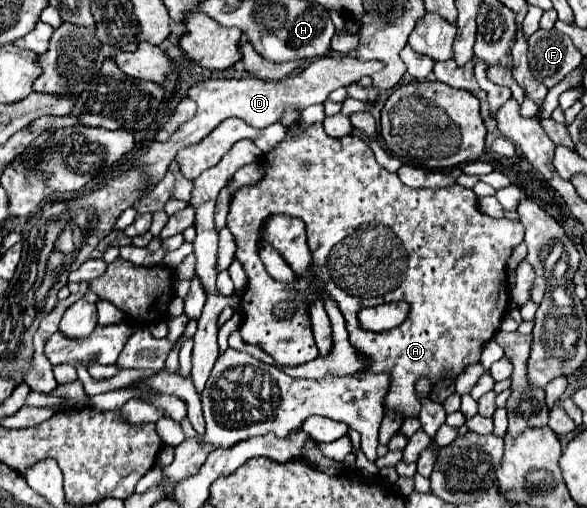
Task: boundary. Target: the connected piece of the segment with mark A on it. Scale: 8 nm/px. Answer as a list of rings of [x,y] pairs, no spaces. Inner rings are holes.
[[[312,124],[308,128],[300,128],[296,132],[286,132],[286,138],[284,142],[280,142],[280,146],[274,146],[268,154],[262,154],[262,168],[264,168],[264,176],[260,178],[260,182],[256,182],[256,186],[242,186],[240,190],[236,190],[236,194],[232,196],[232,202],[230,202],[230,212],[228,212],[228,230],[232,232],[234,236],[234,242],[236,242],[236,260],[242,262],[244,270],[246,270],[246,276],[248,276],[248,286],[242,294],[242,300],[240,300],[240,310],[242,310],[242,326],[240,326],[240,332],[242,332],[242,338],[244,342],[248,344],[254,344],[254,346],[260,346],[264,352],[268,352],[278,364],[284,364],[284,366],[300,366],[300,364],[306,364],[308,360],[314,360],[318,356],[318,348],[314,344],[314,336],[312,336],[312,328],[310,328],[310,304],[314,298],[318,298],[318,288],[322,294],[326,294],[328,298],[336,300],[340,312],[344,314],[344,320],[346,320],[346,330],[348,330],[348,336],[350,336],[350,344],[362,352],[364,356],[368,356],[370,360],[370,368],[372,372],[390,372],[392,376],[392,384],[390,384],[390,390],[384,398],[384,406],[386,408],[392,408],[392,410],[398,410],[402,412],[406,418],[408,416],[418,416],[420,412],[420,400],[416,398],[416,390],[414,390],[414,384],[420,376],[428,376],[430,382],[436,382],[440,376],[444,376],[446,372],[452,372],[454,376],[458,372],[462,372],[468,364],[474,364],[480,360],[480,352],[482,352],[482,346],[500,330],[500,324],[502,324],[502,316],[508,308],[508,288],[506,288],[506,262],[514,250],[514,246],[518,246],[524,238],[524,226],[518,222],[518,220],[508,220],[508,218],[490,218],[486,214],[482,214],[478,210],[478,200],[476,200],[476,194],[470,190],[470,188],[464,188],[460,184],[454,184],[454,186],[448,186],[448,188],[436,188],[436,190],[430,190],[430,188],[422,188],[422,190],[416,190],[416,188],[408,188],[406,184],[400,182],[398,174],[394,172],[388,172],[386,168],[380,168],[380,164],[376,162],[374,158],[374,152],[372,148],[368,146],[368,142],[364,142],[362,138],[356,138],[356,136],[344,136],[344,138],[330,138],[322,124]],[[272,214],[290,214],[300,218],[305,222],[307,227],[307,243],[310,248],[310,254],[312,254],[312,266],[310,270],[318,270],[320,272],[320,278],[306,278],[306,276],[298,276],[296,282],[292,284],[286,284],[286,282],[276,282],[264,268],[262,260],[258,258],[258,242],[260,242],[260,232],[262,232],[262,226],[264,226],[264,220]],[[334,280],[354,280],[354,296],[350,296],[346,290],[338,288],[334,284]],[[398,300],[404,300],[410,304],[410,318],[406,318],[398,328],[392,328],[392,330],[384,330],[384,332],[366,332],[362,330],[360,322],[358,322],[358,312],[370,304],[388,304],[388,302],[398,302]]]

